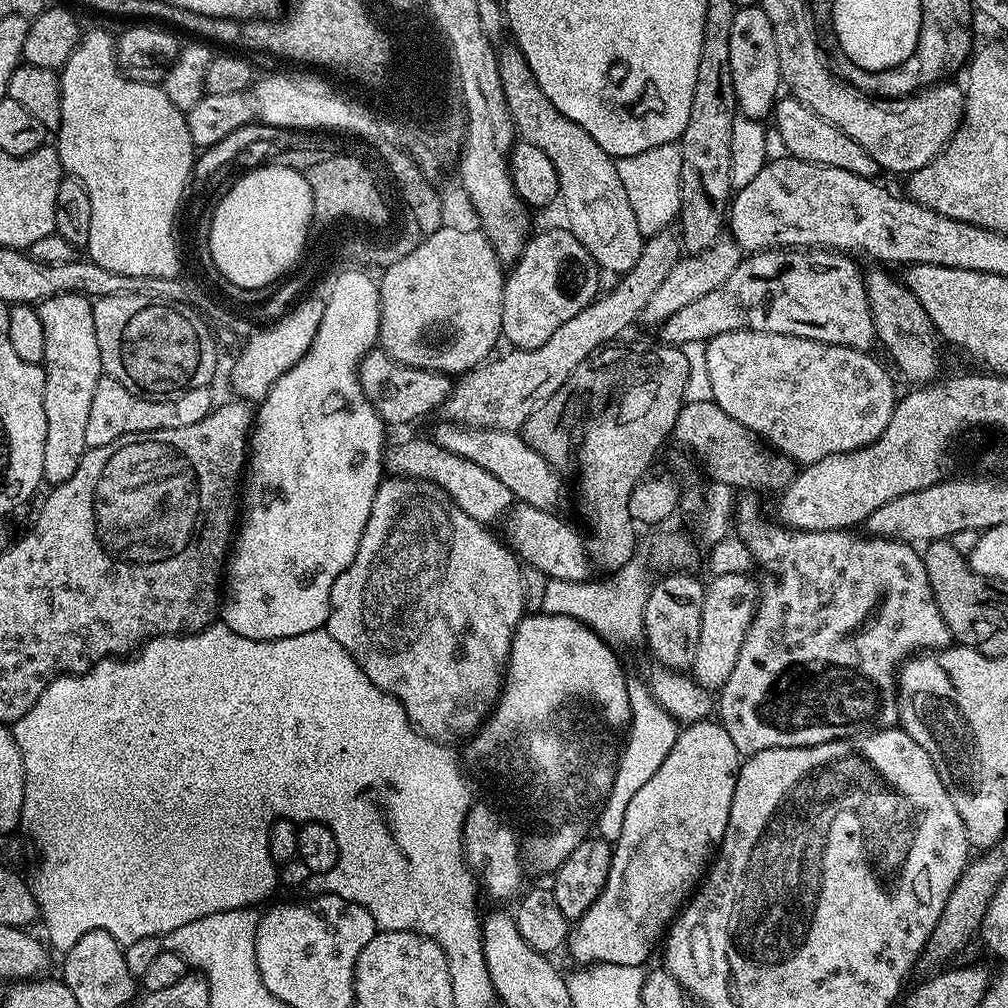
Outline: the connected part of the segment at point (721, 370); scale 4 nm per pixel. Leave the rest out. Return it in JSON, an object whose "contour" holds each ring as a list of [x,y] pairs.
{"contour":[[[743,328],[737,332],[723,332],[714,337],[713,340],[705,343],[706,369],[710,378],[710,385],[713,386],[712,399],[718,406],[736,418],[738,422],[748,427],[750,431],[756,433],[761,441],[767,442],[776,452],[787,456],[788,459],[797,465],[803,466],[818,462],[818,458],[826,458],[830,454],[842,454],[843,452],[853,452],[859,448],[865,448],[867,444],[872,444],[886,430],[890,418],[896,409],[898,391],[892,385],[892,376],[872,357],[871,351],[863,352],[850,346],[838,346],[837,344],[823,344],[814,342],[806,338],[797,336],[787,336],[786,334],[770,334],[769,332],[751,332],[749,328]]]}

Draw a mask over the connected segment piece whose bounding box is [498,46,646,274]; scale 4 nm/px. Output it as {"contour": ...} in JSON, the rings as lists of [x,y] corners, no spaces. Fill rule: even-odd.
{"contour":[[[501,47],[498,55],[498,74],[502,78],[506,106],[519,139],[530,146],[538,146],[538,150],[542,150],[542,154],[554,162],[554,170],[558,170],[558,204],[564,207],[568,215],[568,231],[578,238],[578,242],[582,242],[582,246],[586,246],[590,258],[594,258],[594,262],[605,273],[629,272],[642,254],[646,237],[639,232],[633,207],[616,169],[616,160],[606,154],[606,150],[602,150],[602,146],[598,146],[598,142],[594,142],[586,130],[561,114],[554,102],[546,98],[546,94],[542,94],[542,86],[538,86],[519,48]]]}

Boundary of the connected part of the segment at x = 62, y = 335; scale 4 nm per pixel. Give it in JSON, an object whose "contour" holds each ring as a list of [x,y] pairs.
{"contour":[[[63,292],[60,296],[51,296],[40,301],[38,311],[42,320],[42,331],[46,334],[46,354],[44,355],[44,409],[46,410],[46,454],[42,454],[42,470],[44,471],[43,483],[48,486],[55,486],[66,482],[66,478],[71,478],[74,470],[78,470],[78,462],[82,462],[86,446],[86,422],[90,422],[90,402],[94,398],[94,390],[98,386],[104,367],[102,358],[98,354],[98,334],[94,334],[94,314],[92,313],[93,301],[87,296],[79,296],[73,292]]]}

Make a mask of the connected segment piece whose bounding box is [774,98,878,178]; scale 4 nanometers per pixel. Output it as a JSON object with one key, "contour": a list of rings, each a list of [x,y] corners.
{"contour":[[[794,98],[777,99],[774,105],[774,117],[776,116],[776,132],[780,135],[780,140],[784,143],[783,151],[794,157],[796,160],[805,160],[811,164],[821,164],[822,166],[834,166],[842,170],[850,170],[856,176],[866,176],[869,178],[877,175],[878,169],[874,158],[854,142],[842,130],[838,130],[830,122],[826,122],[814,110],[810,110],[802,102]]]}

